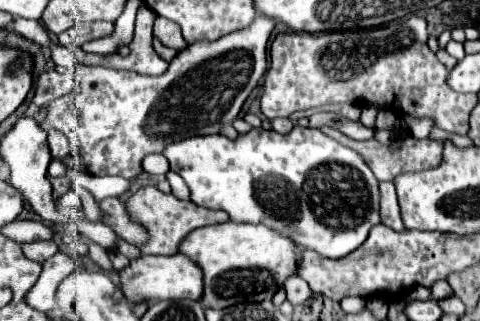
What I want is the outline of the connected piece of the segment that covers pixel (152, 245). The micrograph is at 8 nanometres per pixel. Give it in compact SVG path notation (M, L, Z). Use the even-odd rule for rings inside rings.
M143 186L139 188L127 202L125 202L127 214L135 224L141 224L149 232L149 240L139 246L143 254L161 254L161 256L171 256L179 250L179 242L195 228L209 226L209 224L219 224L227 222L229 216L227 212L221 210L209 210L203 206L197 206L193 202L183 202L175 198L173 194L163 194L155 186Z

